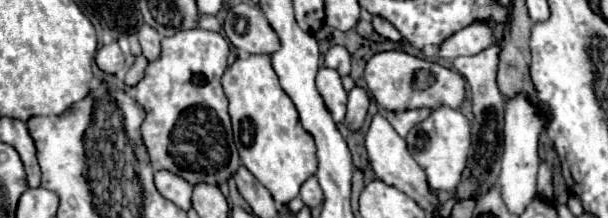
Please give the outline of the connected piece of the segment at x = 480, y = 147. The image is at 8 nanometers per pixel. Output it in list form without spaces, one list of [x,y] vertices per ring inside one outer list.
[[[493,44],[491,48],[475,54],[475,56],[459,56],[453,60],[453,66],[457,68],[459,74],[465,76],[473,90],[473,126],[471,126],[471,152],[467,158],[469,166],[469,178],[463,180],[457,186],[457,200],[461,198],[479,198],[483,192],[487,192],[499,178],[501,172],[501,154],[503,154],[503,96],[497,88],[495,76],[497,76],[497,62],[499,62],[499,48]]]

